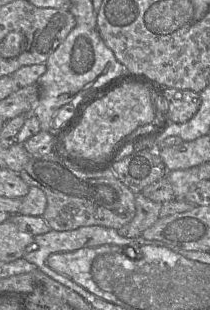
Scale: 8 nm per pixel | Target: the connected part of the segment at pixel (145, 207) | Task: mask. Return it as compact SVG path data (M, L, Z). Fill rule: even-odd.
M142 193L135 194L135 216L126 225L118 229L118 233L127 238L141 236L160 218L162 203L147 199Z

